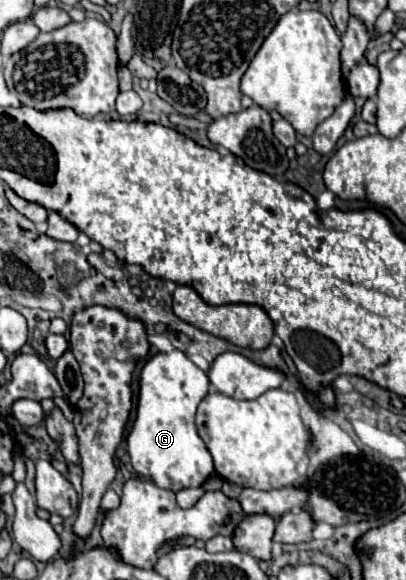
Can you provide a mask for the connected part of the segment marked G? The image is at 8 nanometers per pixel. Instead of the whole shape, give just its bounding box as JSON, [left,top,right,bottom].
[125,349,213,493]

